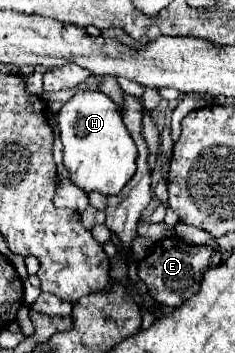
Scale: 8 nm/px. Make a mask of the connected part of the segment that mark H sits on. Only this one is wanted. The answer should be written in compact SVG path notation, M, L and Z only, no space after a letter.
M79 90L57 114L61 128L61 142L65 146L63 164L73 176L73 182L89 192L99 190L105 196L119 194L121 188L135 174L137 148L129 136L119 106L99 90Z

